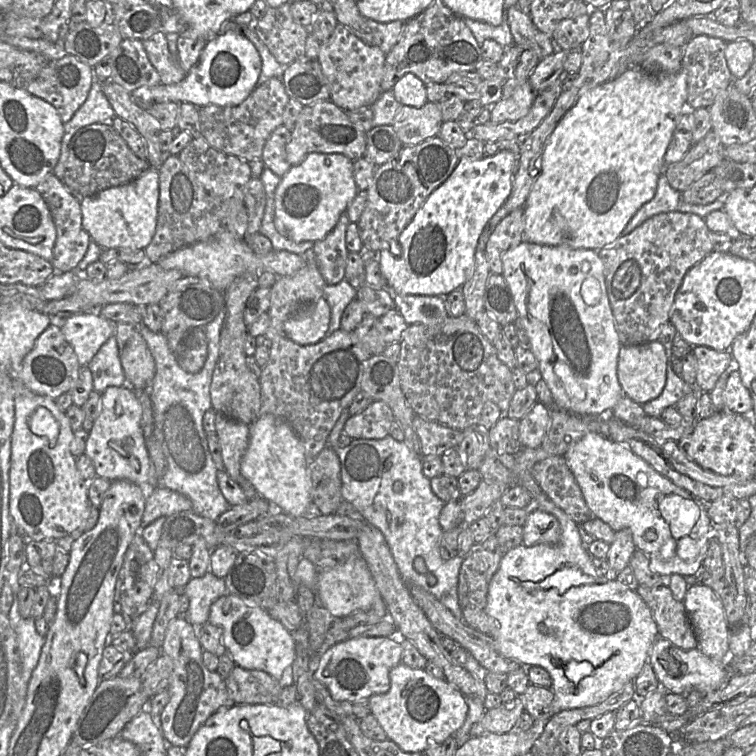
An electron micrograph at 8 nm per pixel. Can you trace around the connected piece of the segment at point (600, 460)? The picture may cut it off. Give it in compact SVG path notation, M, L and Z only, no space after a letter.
M597 432L584 434L567 450L564 458L592 515L607 523L614 531L630 530L636 549L648 557L652 572L668 576L695 576L698 573L709 548L708 533L713 527L707 512L707 503L675 485L625 445Z

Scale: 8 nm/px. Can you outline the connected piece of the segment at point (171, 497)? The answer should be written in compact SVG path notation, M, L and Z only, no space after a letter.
M158 486L149 490L148 493L141 528L159 517L168 517L177 512L192 510L191 500L179 492Z

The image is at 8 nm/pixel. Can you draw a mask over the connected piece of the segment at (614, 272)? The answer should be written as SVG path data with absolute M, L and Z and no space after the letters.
M667 212L646 220L628 235L599 251L622 346L658 340L669 322L670 310L685 274L714 251L711 233L699 215Z

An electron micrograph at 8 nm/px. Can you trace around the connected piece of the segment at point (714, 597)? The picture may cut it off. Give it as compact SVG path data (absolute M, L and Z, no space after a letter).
M693 583L687 589L683 604L694 629L698 649L710 658L728 662L731 666L734 657L728 640L731 626L717 593L704 584Z

